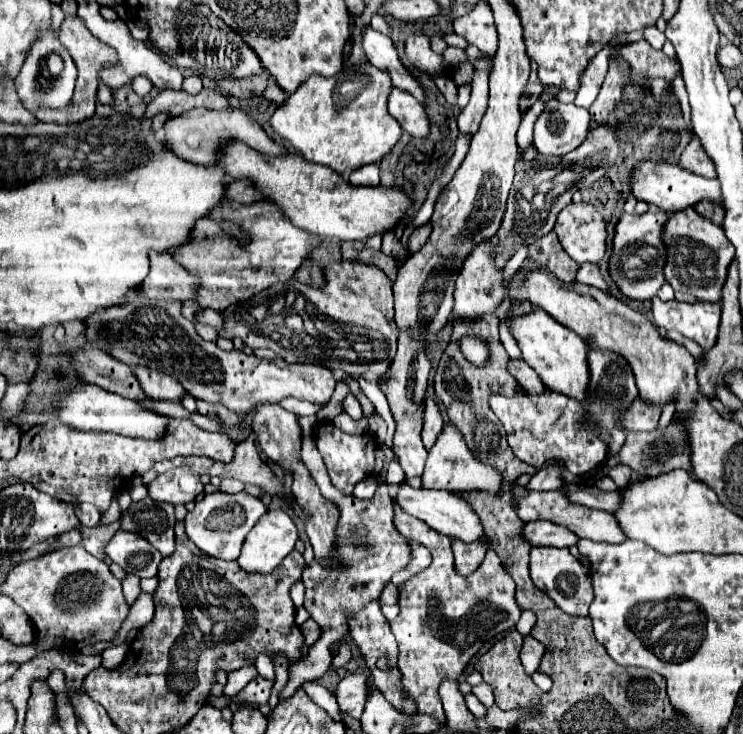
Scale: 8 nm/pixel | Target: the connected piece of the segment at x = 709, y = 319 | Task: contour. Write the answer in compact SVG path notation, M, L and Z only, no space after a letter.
M653 297L653 319L657 327L679 331L687 339L699 343L705 351L717 341L721 305L719 303L681 303L661 301Z

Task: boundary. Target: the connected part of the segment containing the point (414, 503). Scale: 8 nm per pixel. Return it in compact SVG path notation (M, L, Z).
M399 483L399 491L397 491L397 499L393 499L393 503L401 503L401 509L405 509L409 515L425 521L429 527L449 535L449 537L457 537L465 543L469 541L477 541L481 537L485 537L483 525L477 517L477 513L469 507L467 501L463 501L459 495L451 493L451 491L437 491L437 489L413 489L409 483Z

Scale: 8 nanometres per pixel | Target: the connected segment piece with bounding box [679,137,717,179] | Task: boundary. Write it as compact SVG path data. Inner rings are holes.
M693 137L687 147L683 149L681 157L679 157L679 165L691 173L697 173L697 175L703 175L707 179L715 179L717 173L715 173L715 167L713 167L713 161L707 157L707 153L703 151L701 147L701 141L697 137Z

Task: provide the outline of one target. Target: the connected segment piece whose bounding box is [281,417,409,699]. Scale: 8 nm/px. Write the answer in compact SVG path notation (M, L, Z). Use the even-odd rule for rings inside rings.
M299 417L299 423L303 427L303 455L301 455L303 463L307 465L309 473L315 477L315 481L321 489L321 495L337 505L337 509L339 509L337 523L347 527L347 531L341 531L341 529L337 531L337 547L335 547L337 555L341 555L341 565L345 565L345 569L335 569L331 563L317 563L317 559L313 559L301 575L301 581L305 585L305 609L309 611L311 619L321 627L321 635L307 649L305 657L301 657L299 663L289 667L289 683L283 689L281 699L291 697L305 681L317 681L319 677L325 675L333 657L331 647L341 643L345 639L345 635L349 635L349 611L361 611L361 607L365 607L365 603L371 603L373 599L379 601L385 585L391 581L391 577L397 571L405 569L405 563L409 561L409 543L397 531L397 527L393 523L393 503L387 495L387 487L381 485L371 499L357 499L353 495L345 495L343 491L337 491L337 487L333 487L333 483L327 475L325 463L315 447L315 439L311 433L311 429L315 427L315 419ZM357 529L367 529L367 535L361 537L359 541L355 539Z

